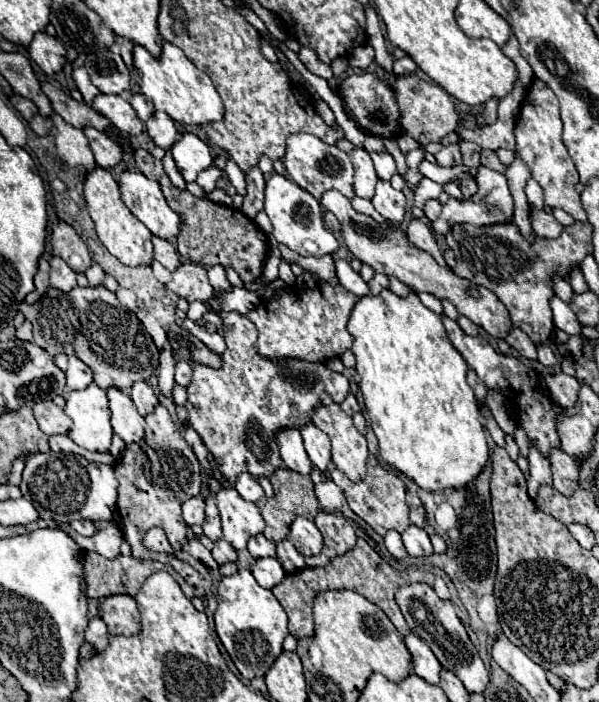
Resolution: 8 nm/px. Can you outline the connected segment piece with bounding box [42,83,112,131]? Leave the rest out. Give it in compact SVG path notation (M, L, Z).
M42 83L42 93L46 93L46 97L52 103L52 109L72 127L94 127L98 131L106 131L110 129L110 121L96 113L90 105L86 103L78 103L74 101L70 95L66 95L64 91L60 91L58 87L50 85L50 83Z

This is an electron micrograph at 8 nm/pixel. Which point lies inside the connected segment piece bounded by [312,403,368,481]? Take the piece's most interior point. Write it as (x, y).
(349, 452)

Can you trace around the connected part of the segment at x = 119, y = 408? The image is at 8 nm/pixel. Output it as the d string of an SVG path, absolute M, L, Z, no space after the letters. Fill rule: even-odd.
M110 387L108 389L108 403L110 403L110 421L116 435L120 435L126 443L140 441L144 437L144 417L136 411L132 399L120 391Z

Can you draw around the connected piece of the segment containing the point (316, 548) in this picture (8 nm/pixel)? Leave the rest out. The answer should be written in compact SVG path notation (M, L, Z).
M306 517L294 519L290 527L290 541L304 557L312 557L322 551L322 535L314 521L308 521Z

